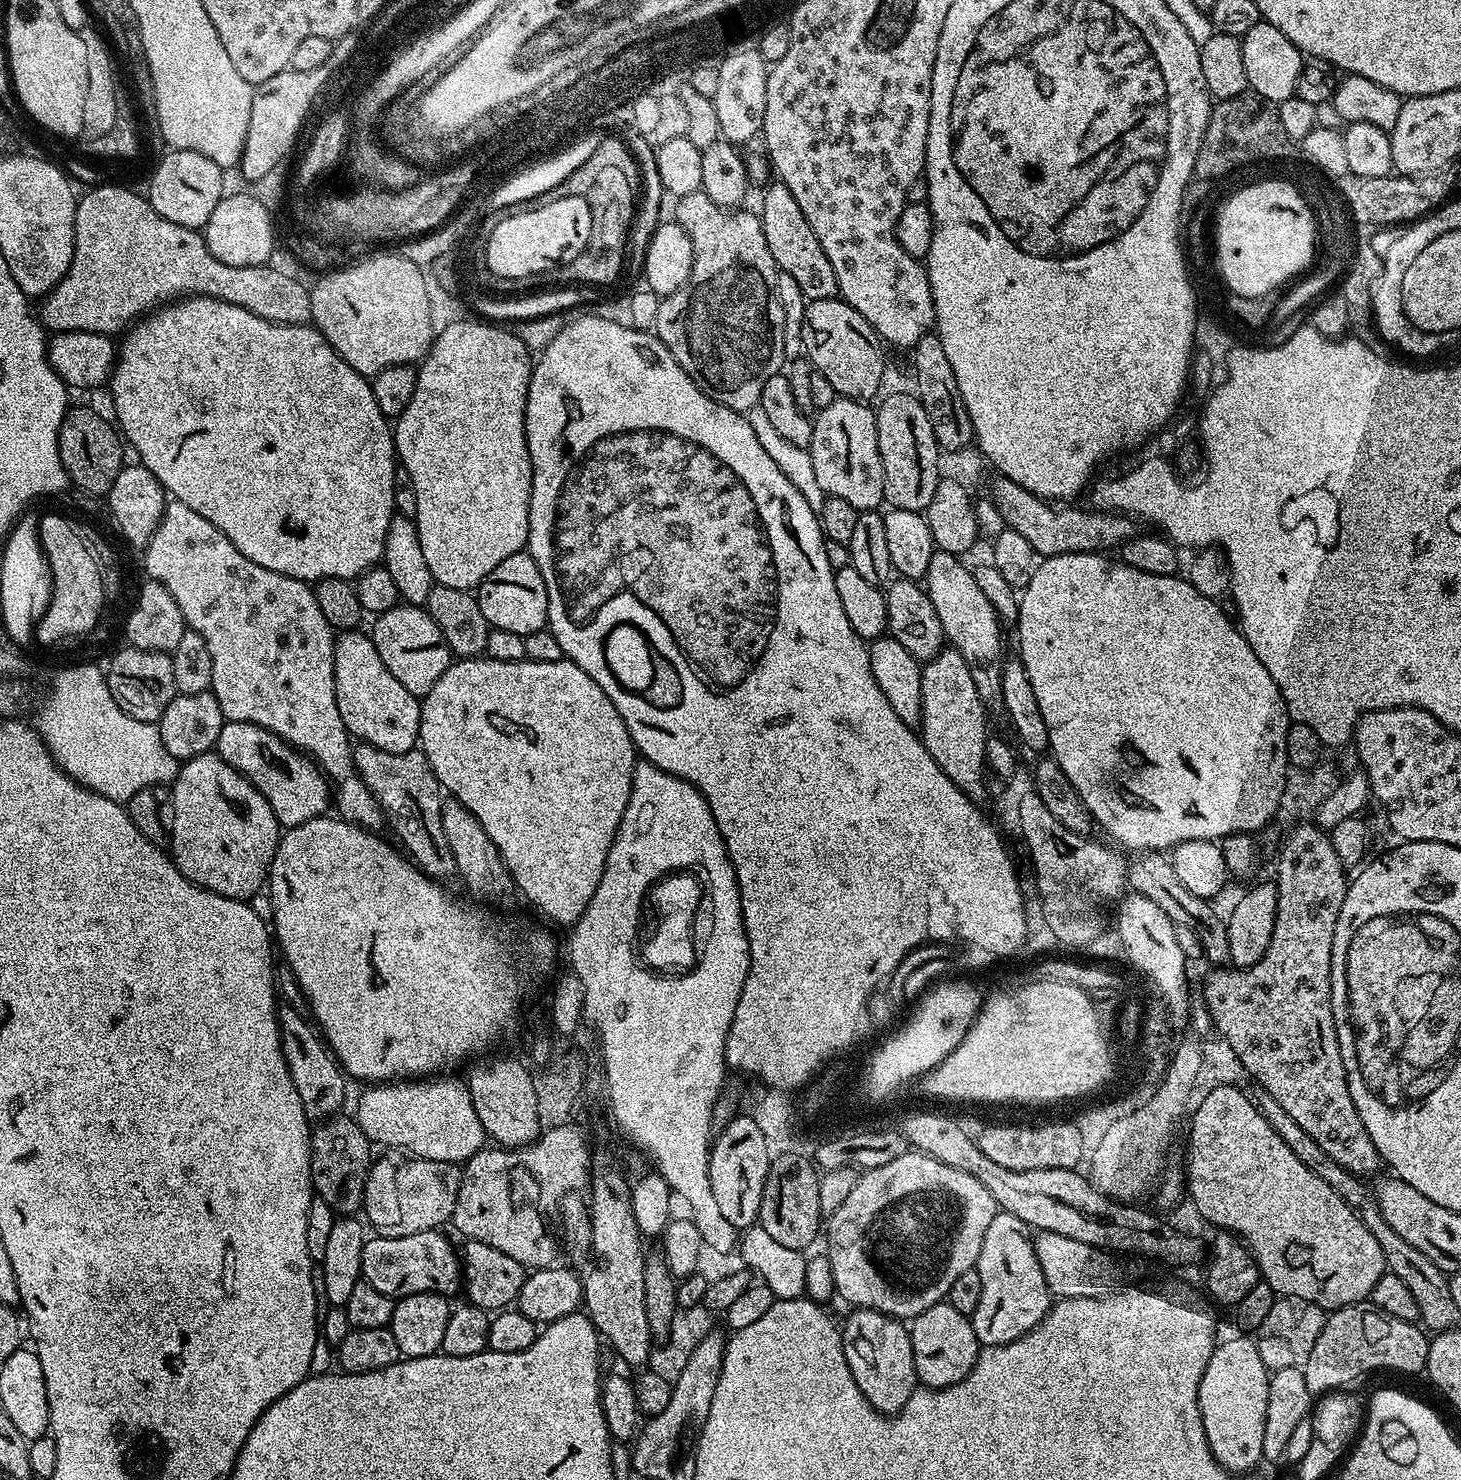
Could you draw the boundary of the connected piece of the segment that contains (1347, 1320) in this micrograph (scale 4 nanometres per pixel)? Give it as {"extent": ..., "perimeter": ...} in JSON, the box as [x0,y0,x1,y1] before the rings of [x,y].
{"extent":[1303,1302,1429,1394],"perimeter":[[[1364,1302],[1346,1304],[1325,1319],[1318,1340],[1309,1352],[1309,1360],[1303,1366],[1306,1387],[1313,1394],[1335,1392],[1375,1368],[1423,1373],[1428,1363],[1429,1343],[1419,1323],[1387,1316]]]}

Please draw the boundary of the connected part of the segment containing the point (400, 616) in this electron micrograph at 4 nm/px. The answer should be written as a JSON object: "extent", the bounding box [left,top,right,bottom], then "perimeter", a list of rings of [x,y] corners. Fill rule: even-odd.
{"extent":[370,603,453,698],"perimeter":[[[399,603],[395,608],[379,613],[370,629],[374,646],[378,650],[378,658],[386,662],[386,670],[410,690],[417,698],[430,694],[434,682],[442,678],[448,665],[453,663],[452,651],[442,638],[442,630],[430,618],[427,607],[414,604]]]}

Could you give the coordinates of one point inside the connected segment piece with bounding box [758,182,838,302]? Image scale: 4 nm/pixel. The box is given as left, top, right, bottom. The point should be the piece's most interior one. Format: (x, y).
(796, 251)

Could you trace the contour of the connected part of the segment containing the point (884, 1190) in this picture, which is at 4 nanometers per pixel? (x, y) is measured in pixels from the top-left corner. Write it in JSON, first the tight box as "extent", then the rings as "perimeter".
{"extent":[826,1150,997,1322],"perimeter":[[[909,1150],[894,1158],[894,1162],[886,1162],[886,1166],[867,1169],[846,1202],[826,1220],[826,1255],[833,1270],[835,1291],[856,1308],[874,1308],[901,1322],[911,1322],[930,1306],[941,1303],[955,1280],[976,1267],[986,1226],[990,1226],[997,1211],[990,1190],[974,1174],[954,1170],[954,1166],[946,1166],[946,1162],[938,1162],[938,1158],[930,1158],[925,1152]]]}

